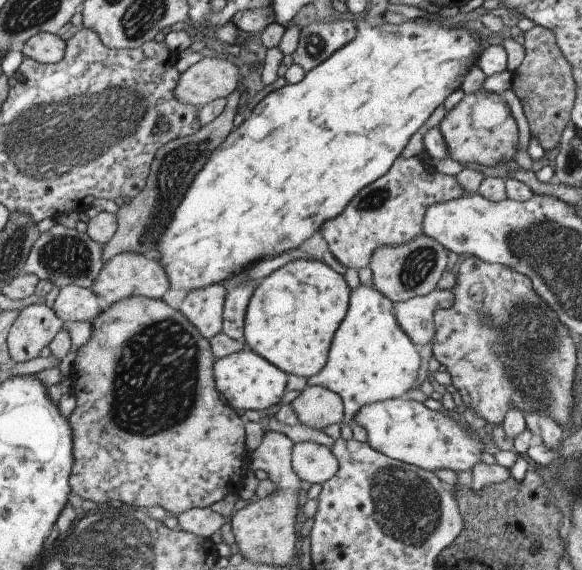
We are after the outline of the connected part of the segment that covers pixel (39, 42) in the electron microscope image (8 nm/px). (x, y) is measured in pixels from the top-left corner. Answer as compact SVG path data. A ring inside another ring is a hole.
M43 32L29 37L19 50L23 58L41 64L55 64L64 57L65 43L57 35Z

